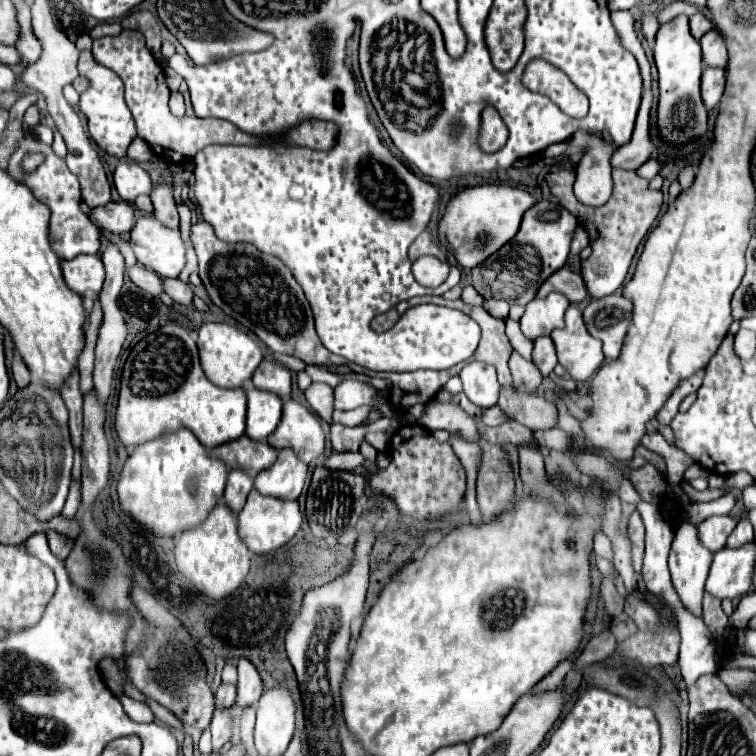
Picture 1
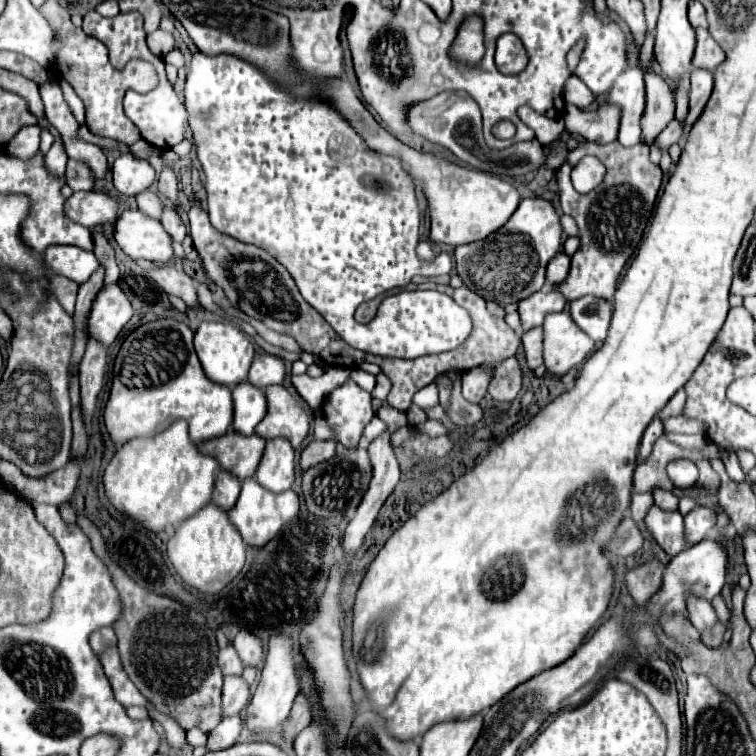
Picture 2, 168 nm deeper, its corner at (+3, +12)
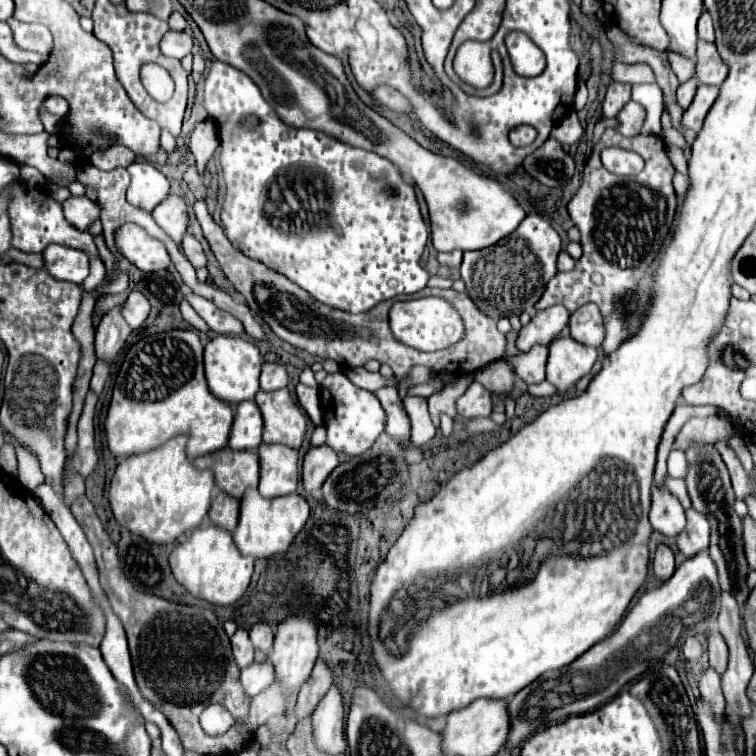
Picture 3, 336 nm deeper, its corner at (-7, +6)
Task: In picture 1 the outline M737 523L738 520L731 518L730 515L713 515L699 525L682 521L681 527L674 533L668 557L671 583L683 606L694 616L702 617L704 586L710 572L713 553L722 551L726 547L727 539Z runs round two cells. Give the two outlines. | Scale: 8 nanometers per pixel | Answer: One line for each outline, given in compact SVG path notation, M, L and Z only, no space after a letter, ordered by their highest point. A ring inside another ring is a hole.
M713 515L697 525L699 540L711 553L722 551L738 520L730 515Z
M682 521L681 527L674 533L668 557L668 567L670 571L671 583L679 595L683 606L694 616L702 617L702 599L704 596L704 586L710 572L713 553L705 547L699 540L697 525L692 522Z

